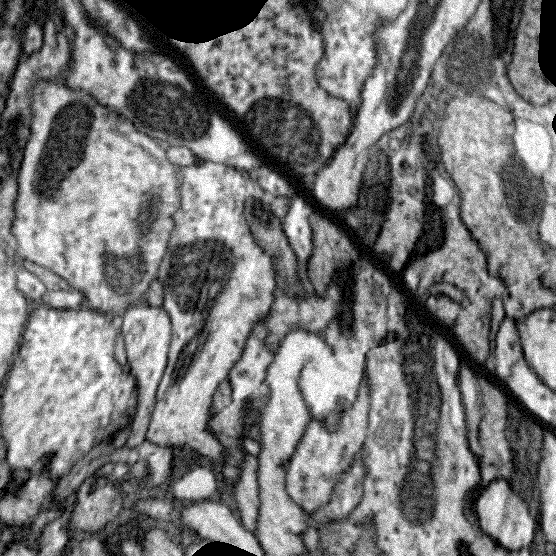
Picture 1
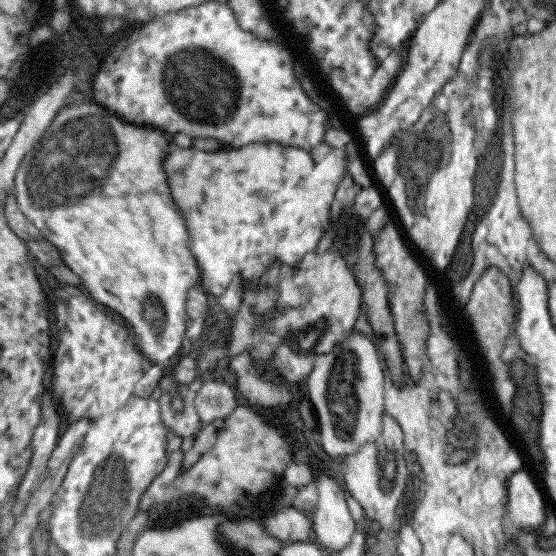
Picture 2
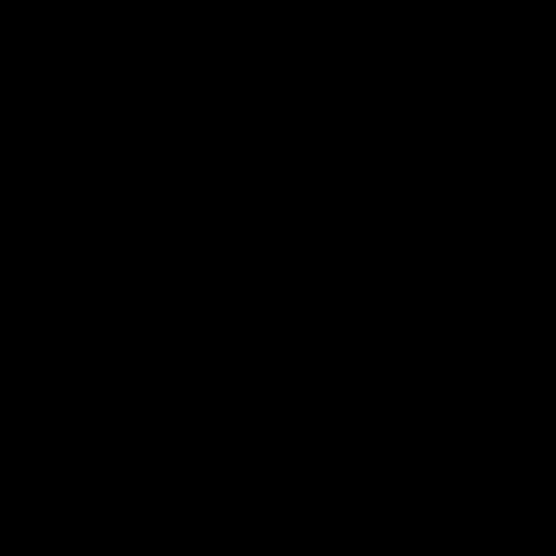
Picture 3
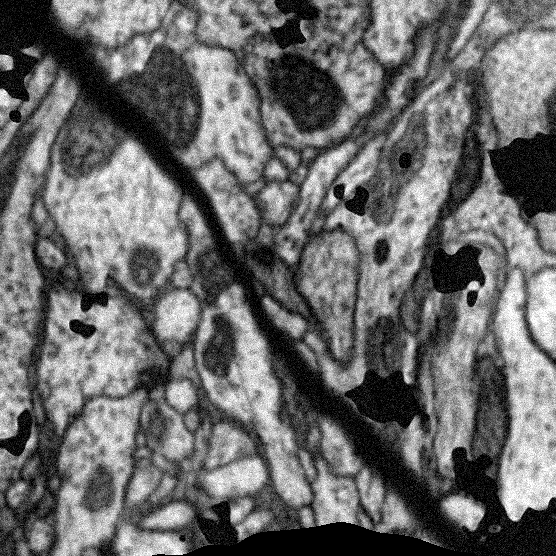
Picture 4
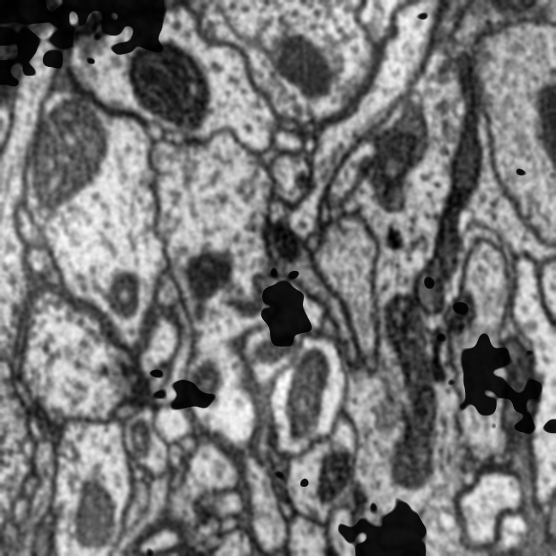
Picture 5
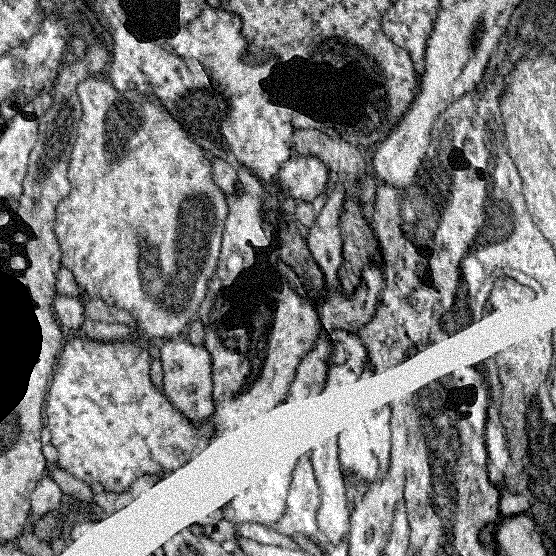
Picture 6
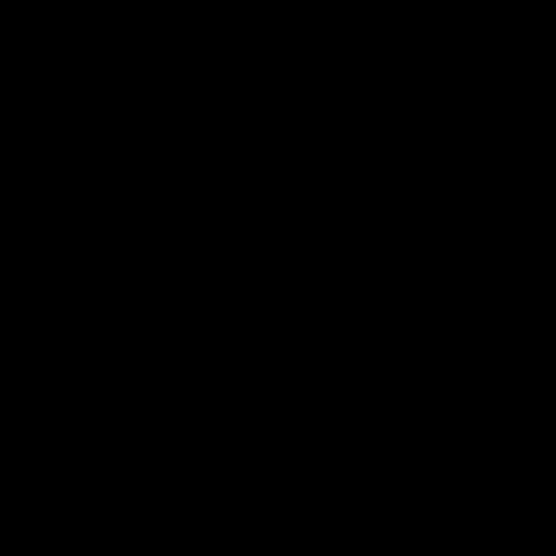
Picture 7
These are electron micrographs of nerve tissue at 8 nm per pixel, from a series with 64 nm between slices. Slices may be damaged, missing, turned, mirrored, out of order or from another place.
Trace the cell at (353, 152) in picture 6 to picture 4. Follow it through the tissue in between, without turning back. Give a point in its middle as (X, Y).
(290, 158)

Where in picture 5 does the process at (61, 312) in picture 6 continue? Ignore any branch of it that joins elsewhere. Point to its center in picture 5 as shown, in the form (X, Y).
(41, 262)

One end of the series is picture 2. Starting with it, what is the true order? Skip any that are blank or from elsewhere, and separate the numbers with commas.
2, 5, 4, 1, 6

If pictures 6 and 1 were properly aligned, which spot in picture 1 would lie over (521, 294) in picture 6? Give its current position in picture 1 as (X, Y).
(450, 310)

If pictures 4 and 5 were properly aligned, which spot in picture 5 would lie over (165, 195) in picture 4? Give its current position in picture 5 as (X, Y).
(141, 210)

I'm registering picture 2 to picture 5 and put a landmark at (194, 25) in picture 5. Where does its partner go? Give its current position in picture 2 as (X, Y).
(233, 21)

